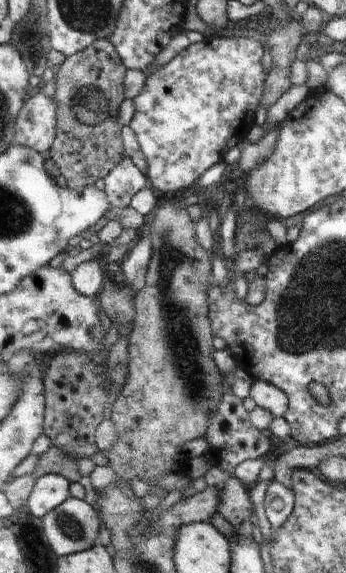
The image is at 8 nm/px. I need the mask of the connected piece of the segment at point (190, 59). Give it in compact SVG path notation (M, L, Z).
M211 35L205 37L203 42L197 42L196 44L190 44L187 49L181 50L167 65L160 67L155 73L147 75L143 89L139 92L136 98L133 98L133 105L135 115L128 125L131 131L135 134L139 149L143 154L146 163L146 177L153 185L154 191L158 195L173 195L179 190L185 190L190 188L201 177L201 174L205 172L209 167L219 163L223 160L225 154L242 140L221 140L221 130L225 130L225 134L229 133L229 130L237 132L241 128L241 106L243 110L249 110L249 108L257 108L259 104L259 98L263 96L263 84L266 84L265 68L263 68L263 62L261 62L261 56L263 56L263 48L261 48L262 42L257 42L253 38L227 38L227 36Z

